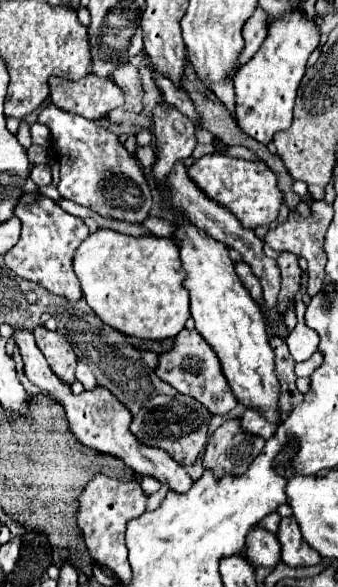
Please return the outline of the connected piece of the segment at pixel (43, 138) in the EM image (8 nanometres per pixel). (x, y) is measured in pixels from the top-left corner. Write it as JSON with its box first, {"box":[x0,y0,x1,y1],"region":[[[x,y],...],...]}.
{"box":[30,123,50,145],"region":[[[34,123],[30,127],[30,133],[32,133],[32,143],[36,143],[36,145],[48,145],[48,141],[50,141],[48,127],[44,127],[40,123]]]}

